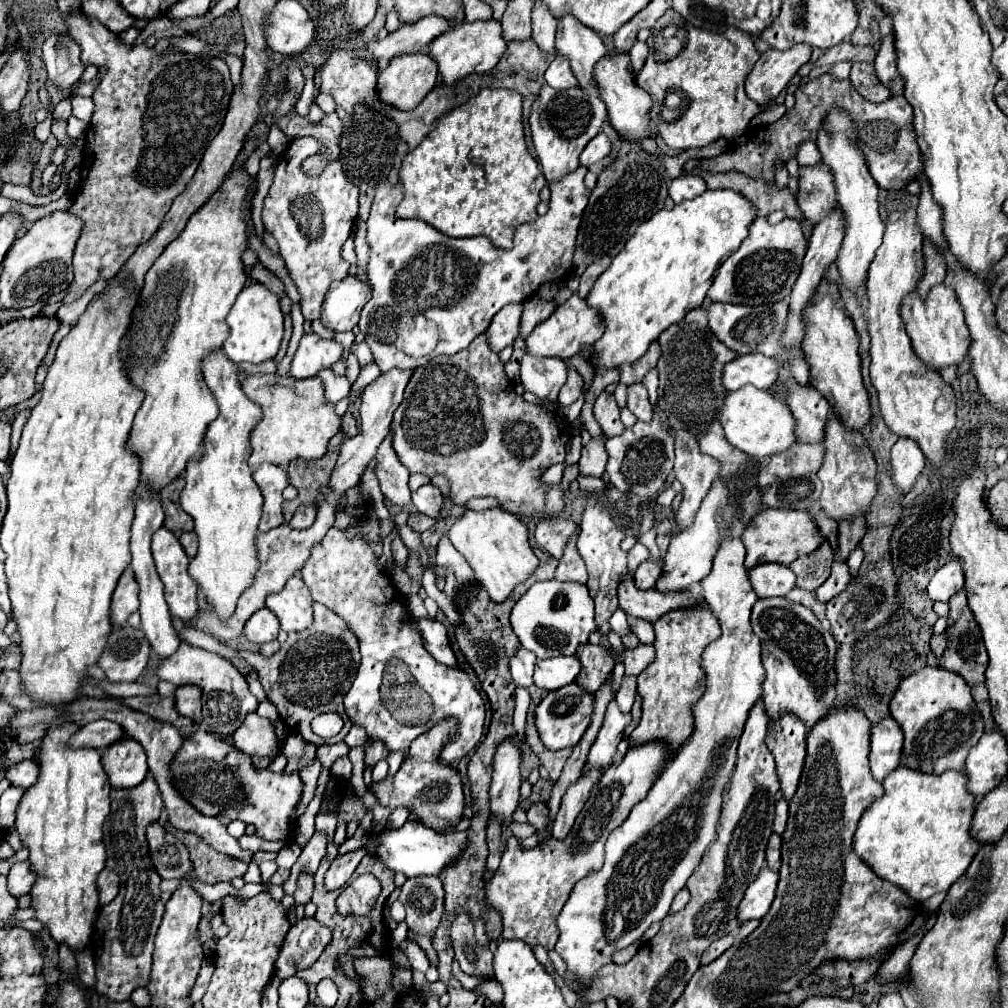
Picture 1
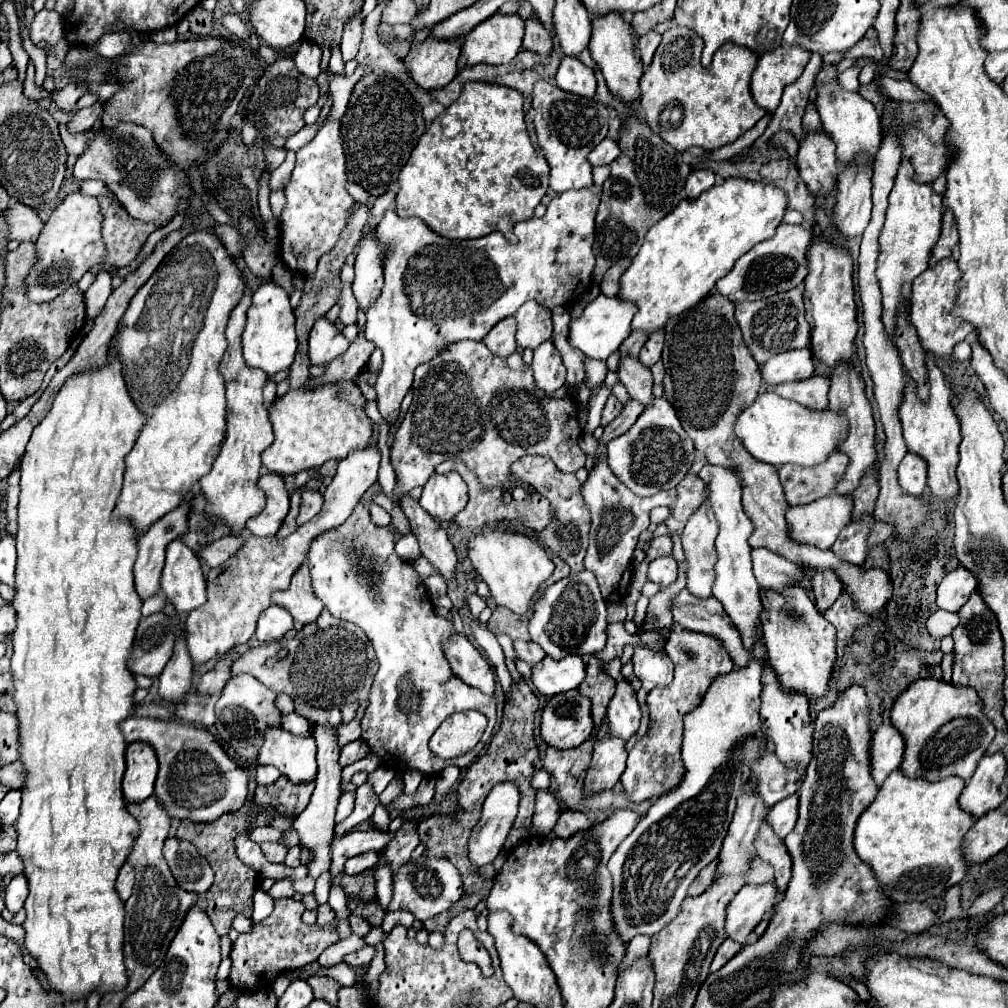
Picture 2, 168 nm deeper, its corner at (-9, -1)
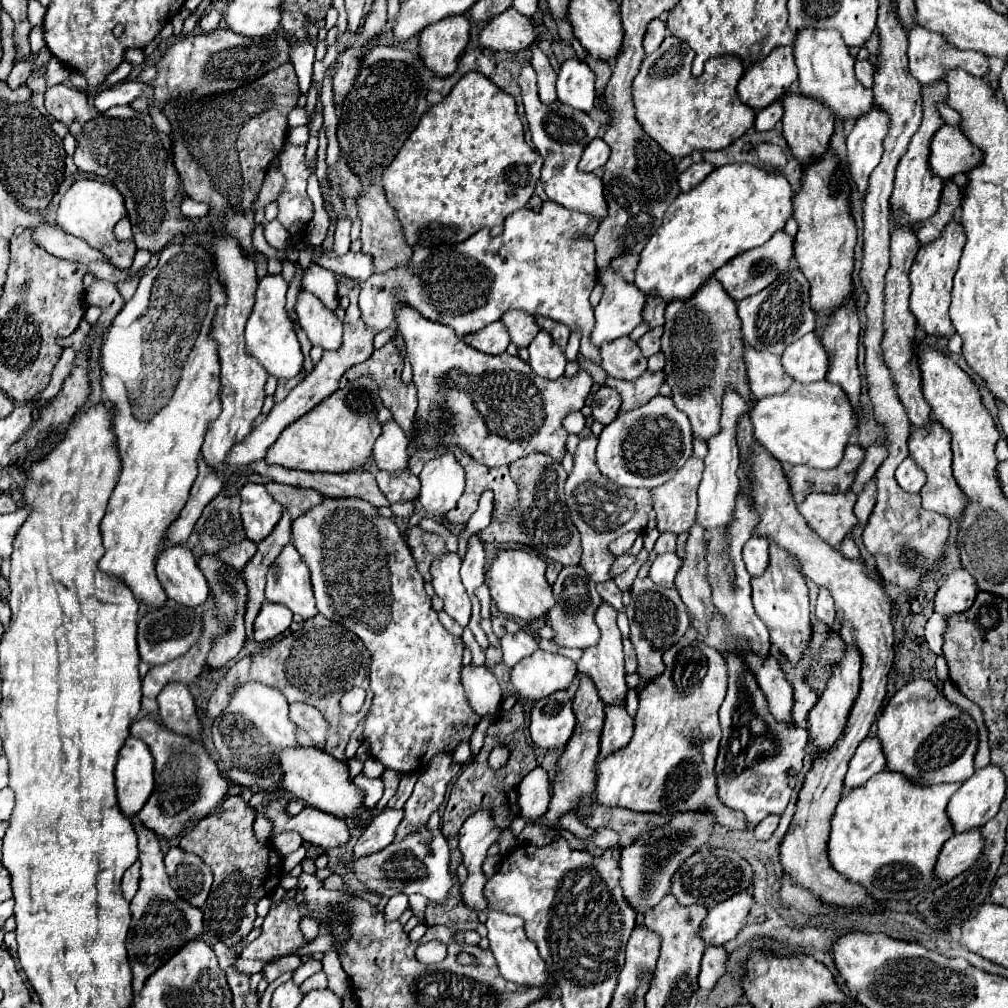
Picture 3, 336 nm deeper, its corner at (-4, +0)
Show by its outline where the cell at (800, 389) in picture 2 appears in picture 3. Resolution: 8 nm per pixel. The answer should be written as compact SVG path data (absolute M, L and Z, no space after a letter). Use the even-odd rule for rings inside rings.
M745 344L743 360L747 362L749 386L757 400L765 396L773 396L773 394L783 394L789 390L793 378L783 370L783 364L779 362L779 358L781 356L751 350Z

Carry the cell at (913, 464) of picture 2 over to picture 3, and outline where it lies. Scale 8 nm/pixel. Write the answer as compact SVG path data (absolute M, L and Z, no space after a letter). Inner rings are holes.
M905 458L899 464L895 478L897 478L899 486L905 486L905 490L911 494L917 494L921 490L921 486L925 484L925 472L911 458Z

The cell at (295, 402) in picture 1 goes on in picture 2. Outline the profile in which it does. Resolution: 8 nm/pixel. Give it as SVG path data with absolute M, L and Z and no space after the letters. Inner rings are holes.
M336 381L324 383L316 387L300 387L296 391L288 391L284 397L276 397L270 407L270 421L274 427L274 443L264 449L262 465L280 475L292 475L298 471L306 471L312 467L320 467L328 459L344 459L352 449L362 449L372 441L372 423L364 413L364 395L360 393L354 381Z

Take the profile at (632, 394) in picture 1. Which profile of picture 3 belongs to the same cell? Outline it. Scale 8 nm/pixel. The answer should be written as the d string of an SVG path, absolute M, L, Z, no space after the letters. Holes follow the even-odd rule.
M629 336L605 342L603 346L599 346L599 352L603 370L613 378L635 380L647 370L647 358L641 354L637 342Z

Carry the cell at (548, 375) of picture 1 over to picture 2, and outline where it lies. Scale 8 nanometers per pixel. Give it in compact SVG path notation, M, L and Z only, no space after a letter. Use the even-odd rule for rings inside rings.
M548 339L538 349L534 349L532 371L536 385L546 393L552 395L566 383L566 367L562 363L560 353L556 351L554 343Z

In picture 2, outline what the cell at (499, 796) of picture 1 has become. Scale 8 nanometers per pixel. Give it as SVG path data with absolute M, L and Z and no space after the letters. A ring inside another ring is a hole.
M498 783L484 801L480 823L468 841L470 861L478 867L488 865L500 853L518 813L518 783Z

